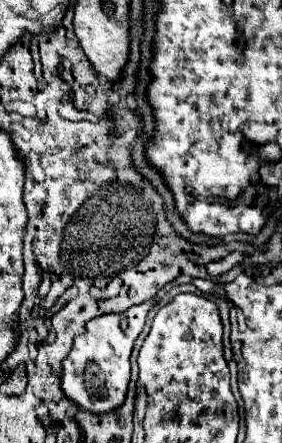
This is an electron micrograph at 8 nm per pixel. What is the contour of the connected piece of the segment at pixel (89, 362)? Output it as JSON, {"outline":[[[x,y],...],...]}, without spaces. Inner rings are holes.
{"outline":[[[153,299],[133,305],[125,313],[109,313],[87,321],[85,333],[75,337],[75,343],[63,361],[63,391],[65,395],[77,403],[81,409],[103,415],[119,409],[125,403],[131,365],[129,357],[135,345],[135,339],[143,331],[149,309],[153,307]]]}

